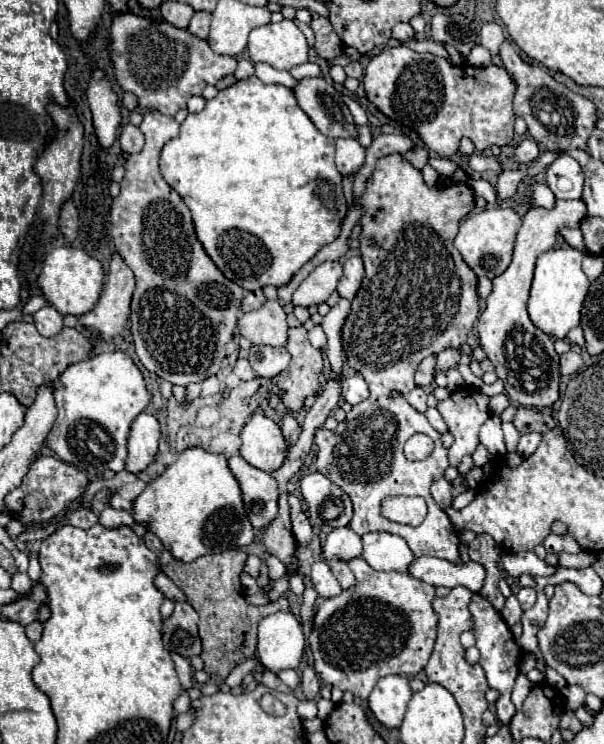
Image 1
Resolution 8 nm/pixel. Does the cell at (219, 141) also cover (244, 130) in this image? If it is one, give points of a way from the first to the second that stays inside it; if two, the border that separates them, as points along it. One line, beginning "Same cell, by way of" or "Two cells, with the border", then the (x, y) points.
Same cell, by way of (232, 131)

